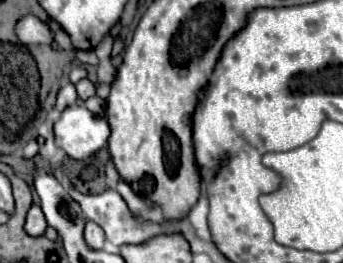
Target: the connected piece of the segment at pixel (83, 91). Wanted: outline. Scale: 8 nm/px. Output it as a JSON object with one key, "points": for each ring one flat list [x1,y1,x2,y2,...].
{"points":[[81,79,79,83,75,83,75,87,77,87,77,93,81,99,89,99,95,95,95,85,89,79]]}

